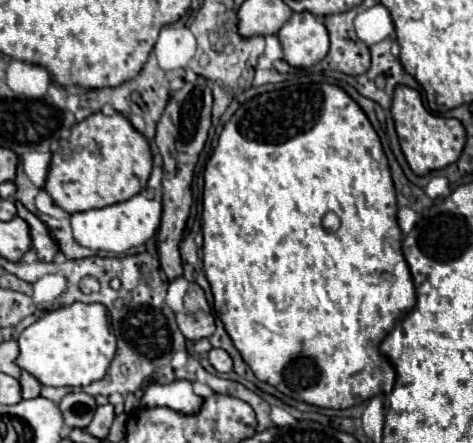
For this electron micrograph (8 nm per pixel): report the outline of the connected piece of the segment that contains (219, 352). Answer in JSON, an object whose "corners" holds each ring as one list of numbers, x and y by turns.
{"corners":[[212,349,208,351,208,361,218,373,230,373,232,371,232,359,224,349]]}

